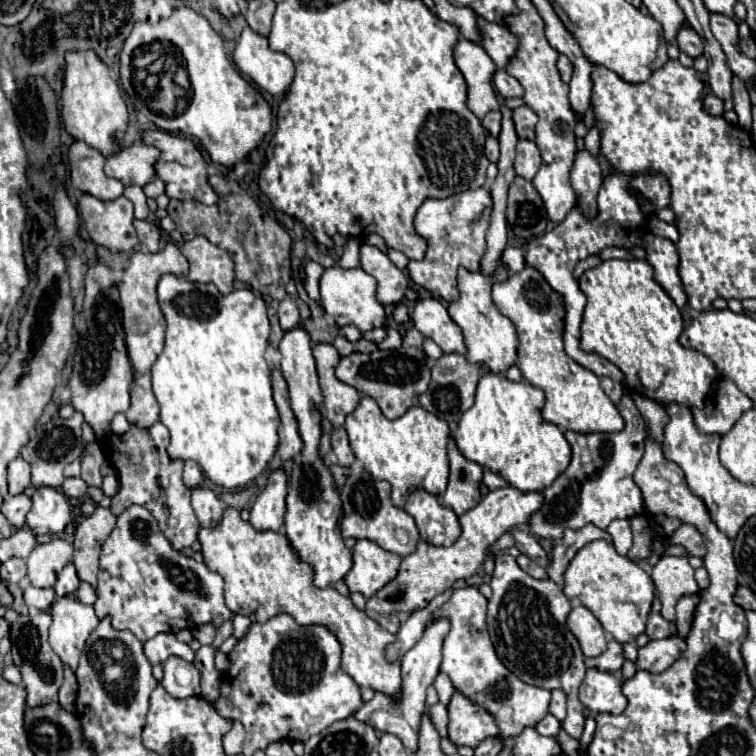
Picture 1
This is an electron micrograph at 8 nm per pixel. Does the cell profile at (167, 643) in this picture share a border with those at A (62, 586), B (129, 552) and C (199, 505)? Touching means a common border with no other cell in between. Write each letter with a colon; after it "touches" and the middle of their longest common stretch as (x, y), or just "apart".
A: apart
B: touches (159, 632)
C: apart

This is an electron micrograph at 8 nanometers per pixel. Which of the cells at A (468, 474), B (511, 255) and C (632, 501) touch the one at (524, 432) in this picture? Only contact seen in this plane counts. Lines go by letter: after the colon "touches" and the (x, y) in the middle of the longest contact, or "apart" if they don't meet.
A: touches (464, 455)
B: apart
C: touches (568, 463)

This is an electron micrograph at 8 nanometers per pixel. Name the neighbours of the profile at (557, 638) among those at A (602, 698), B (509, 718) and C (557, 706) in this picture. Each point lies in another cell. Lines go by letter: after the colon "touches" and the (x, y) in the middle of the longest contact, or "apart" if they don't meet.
A: touches (578, 688)
B: touches (502, 661)
C: touches (565, 700)

